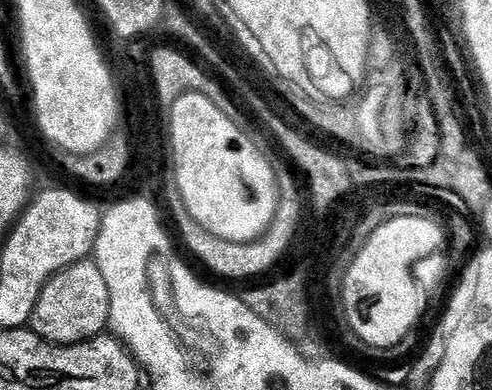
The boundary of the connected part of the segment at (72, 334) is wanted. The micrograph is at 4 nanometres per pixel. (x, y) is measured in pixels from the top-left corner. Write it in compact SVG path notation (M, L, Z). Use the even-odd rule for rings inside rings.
M86 259L61 270L44 286L39 301L32 311L29 322L34 333L57 345L78 345L81 341L89 341L100 336L108 328L110 319L110 291L106 285L105 275L96 262ZM59 297L59 305L63 308L63 318L59 325L55 320L59 313L55 310L55 300Z

